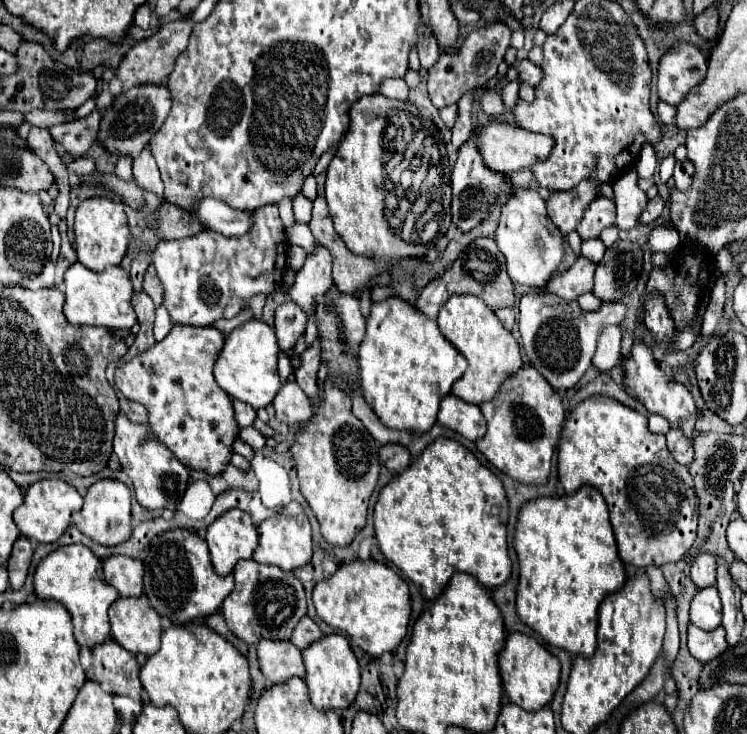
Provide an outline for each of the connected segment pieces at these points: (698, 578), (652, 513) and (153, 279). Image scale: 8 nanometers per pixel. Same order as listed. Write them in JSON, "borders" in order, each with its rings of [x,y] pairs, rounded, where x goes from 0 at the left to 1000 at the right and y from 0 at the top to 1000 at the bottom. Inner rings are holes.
{"borders":[[[[938,753],[930,759],[925,770],[925,789],[933,797],[933,802],[957,797],[957,781],[960,781],[960,759],[954,753]]],[[[791,541],[778,546],[759,568],[748,601],[748,658],[759,674],[767,674],[778,661],[791,661],[805,669],[815,688],[815,704],[823,723],[829,759],[845,772],[890,770],[914,762],[930,737],[933,723],[933,674],[928,650],[920,636],[909,634],[893,606],[890,593],[877,593],[866,582],[866,568],[831,552],[815,541]]],[[[202,361],[194,372],[194,383],[191,383],[191,391],[197,396],[197,402],[205,407],[205,413],[213,418],[218,413],[218,388],[207,372],[207,364]]]]}

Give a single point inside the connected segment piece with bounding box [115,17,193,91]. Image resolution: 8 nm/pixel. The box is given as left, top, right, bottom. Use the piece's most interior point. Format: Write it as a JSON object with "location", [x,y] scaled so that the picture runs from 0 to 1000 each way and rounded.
{"location":[201,83]}

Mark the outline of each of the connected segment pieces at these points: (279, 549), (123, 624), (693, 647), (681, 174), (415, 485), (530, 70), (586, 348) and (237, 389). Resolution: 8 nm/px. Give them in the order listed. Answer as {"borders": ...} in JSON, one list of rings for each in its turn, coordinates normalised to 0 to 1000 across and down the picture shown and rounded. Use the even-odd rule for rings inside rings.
{"borders":[[[[390,683],[390,702],[387,693],[368,699],[357,710],[352,710],[347,718],[347,745],[339,753],[339,762],[352,770],[371,770],[379,778],[395,778],[416,764],[419,745],[416,745],[416,715],[406,696],[406,691],[398,683]]],[[[194,811],[189,813],[159,813],[149,830],[146,830],[146,846],[149,846],[149,865],[151,871],[167,881],[175,890],[189,890],[189,892],[205,892],[213,887],[213,868],[216,868],[216,841],[213,835],[207,835],[207,830],[202,830],[199,819]]],[[[922,851],[922,887],[938,903],[949,903],[965,890],[973,887],[973,871],[968,868],[968,854],[954,860],[941,860],[930,851]]],[[[906,219],[906,222],[904,222],[904,230],[901,230],[904,255],[906,255],[909,260],[920,257],[920,252],[925,252],[925,241],[928,241],[928,225],[920,222],[920,219]]],[[[601,595],[582,598],[537,647],[507,674],[502,688],[502,732],[513,756],[548,786],[572,816],[585,816],[609,781],[633,783],[647,800],[671,800],[684,786],[679,745],[681,683],[673,658],[617,604]]],[[[708,80],[695,83],[695,89],[692,89],[692,108],[697,113],[708,113],[708,116],[716,119],[722,113],[722,94],[719,94],[719,89],[714,89]]],[[[703,399],[695,410],[695,454],[700,475],[711,497],[732,516],[743,533],[759,533],[775,522],[788,503],[799,459],[807,443],[831,440],[837,435],[839,416],[834,410],[813,410],[802,426],[786,426],[772,410],[756,410],[735,399]]],[[[336,435],[301,459],[299,481],[293,484],[293,492],[288,497],[288,519],[312,544],[331,549],[339,557],[360,554],[376,527],[376,516],[371,508],[371,489],[373,489],[373,470],[365,446],[360,446],[349,435]]]]}

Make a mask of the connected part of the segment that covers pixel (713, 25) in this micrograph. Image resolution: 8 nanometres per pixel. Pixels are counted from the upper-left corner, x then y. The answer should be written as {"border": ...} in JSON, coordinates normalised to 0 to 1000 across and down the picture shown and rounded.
{"border":[[[957,7],[946,10],[938,20],[928,23],[928,34],[933,40],[933,48],[944,56],[957,56],[960,53],[960,31],[963,31],[963,18],[960,18]]]}

